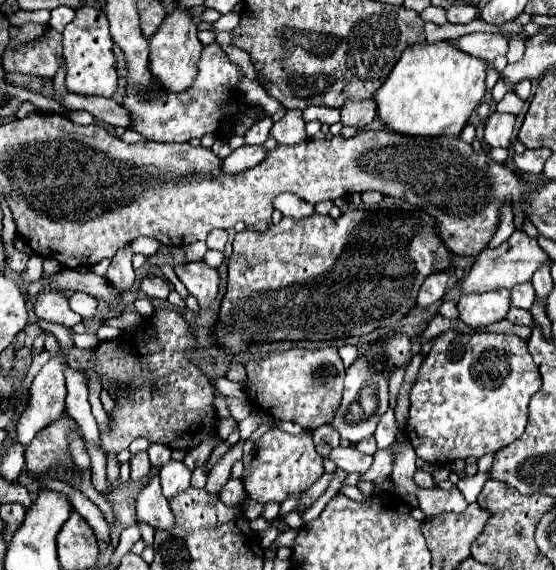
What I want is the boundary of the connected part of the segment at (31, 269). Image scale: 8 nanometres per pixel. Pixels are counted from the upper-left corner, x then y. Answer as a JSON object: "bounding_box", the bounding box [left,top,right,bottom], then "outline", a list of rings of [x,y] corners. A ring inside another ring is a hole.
{"bounding_box":[21,255,44,292],"outline":[[[34,255],[29,258],[29,264],[26,265],[25,272],[21,274],[21,282],[23,282],[26,292],[31,283],[41,278],[43,274],[43,261],[44,258],[39,255]]]}

